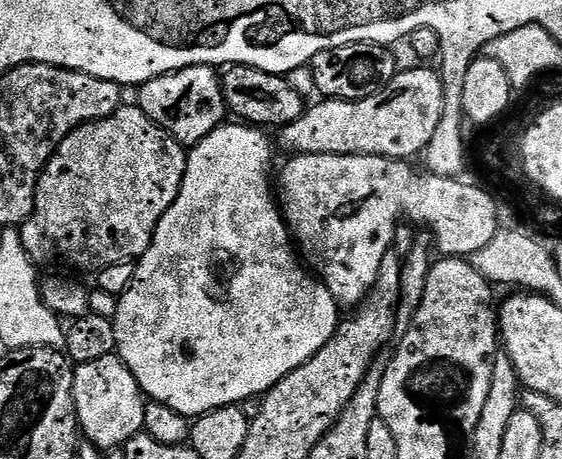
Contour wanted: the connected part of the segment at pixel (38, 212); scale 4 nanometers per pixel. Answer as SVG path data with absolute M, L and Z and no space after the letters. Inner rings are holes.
M123 106L113 112L108 118L103 120L93 120L90 124L80 126L60 146L54 151L54 157L44 166L44 170L38 179L36 186L36 202L34 203L34 212L20 225L24 250L30 255L30 259L38 262L42 260L51 260L54 264L71 264L74 268L79 268L82 272L96 274L100 269L108 266L116 266L116 262L134 262L139 256L142 256L148 250L152 238L156 234L156 226L160 218L164 218L166 211L176 202L180 194L182 179L186 173L186 158L188 152L178 141L173 140L164 129L156 122L152 122L142 113L142 109L137 106Z

